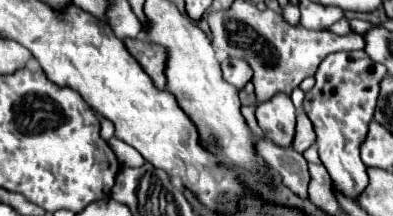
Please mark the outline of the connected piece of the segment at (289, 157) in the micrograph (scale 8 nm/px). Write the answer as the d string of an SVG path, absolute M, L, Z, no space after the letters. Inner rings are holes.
M256 139L256 153L282 177L282 183L290 187L296 195L308 197L308 161L304 155L294 151L292 147L278 147L268 139Z

